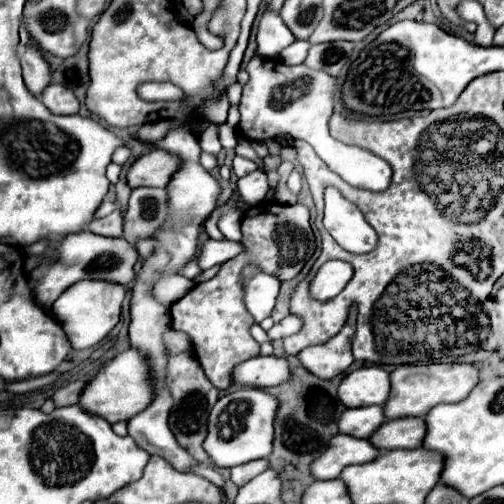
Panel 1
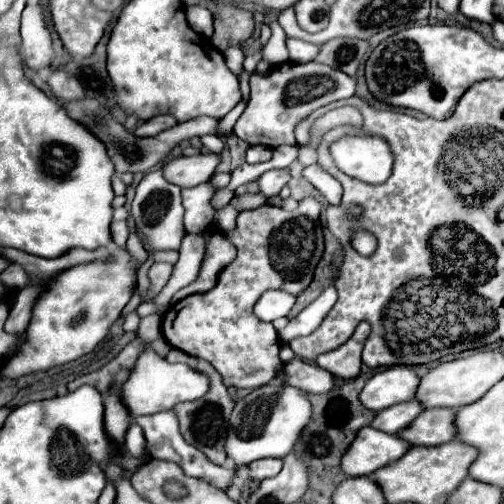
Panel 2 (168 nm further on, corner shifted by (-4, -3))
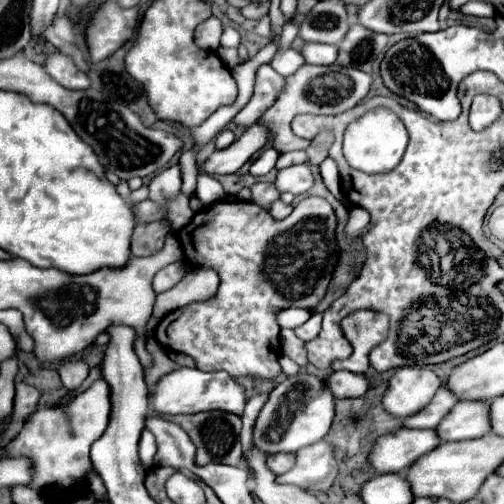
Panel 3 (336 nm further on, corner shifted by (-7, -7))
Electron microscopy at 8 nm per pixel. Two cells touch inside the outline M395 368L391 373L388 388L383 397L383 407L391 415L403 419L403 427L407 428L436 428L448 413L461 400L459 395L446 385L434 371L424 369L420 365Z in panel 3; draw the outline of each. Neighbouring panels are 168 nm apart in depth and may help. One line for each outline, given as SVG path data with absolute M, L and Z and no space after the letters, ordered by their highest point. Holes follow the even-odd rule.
M420 365L411 366L392 371L382 401L388 413L401 419L423 411L433 401L440 387L446 385L434 371Z
M442 386L436 392L433 401L427 407L424 407L423 411L403 419L403 427L436 428L447 418L448 413L460 400L459 395L456 395L449 386Z

